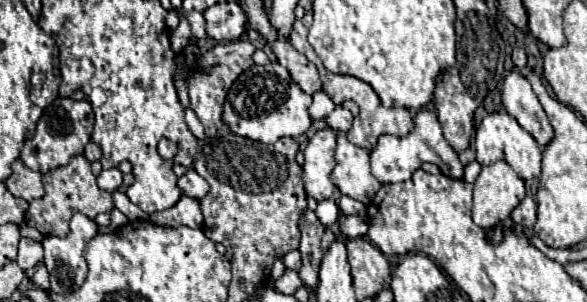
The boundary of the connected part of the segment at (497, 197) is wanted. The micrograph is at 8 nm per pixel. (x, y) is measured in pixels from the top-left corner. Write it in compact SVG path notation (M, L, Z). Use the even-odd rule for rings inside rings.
M506 161L482 167L474 183L474 223L484 229L502 225L524 195L524 181Z

